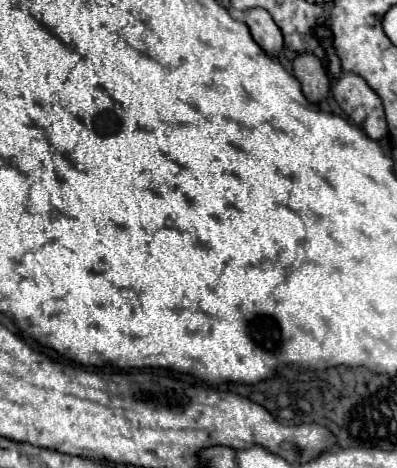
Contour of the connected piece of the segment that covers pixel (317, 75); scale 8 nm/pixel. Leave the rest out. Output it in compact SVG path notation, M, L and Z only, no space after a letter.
M300 54L294 60L294 76L298 78L304 96L310 104L320 104L328 98L330 80L322 62L314 54Z

